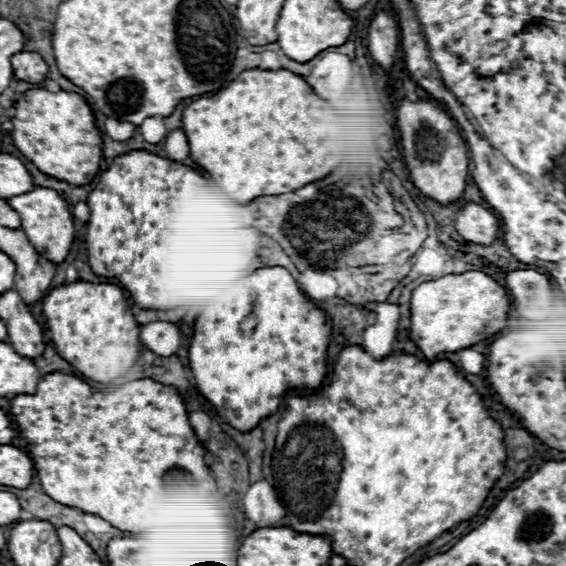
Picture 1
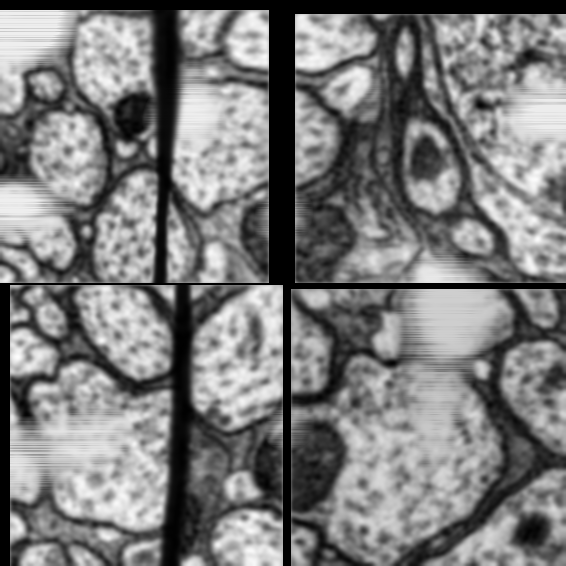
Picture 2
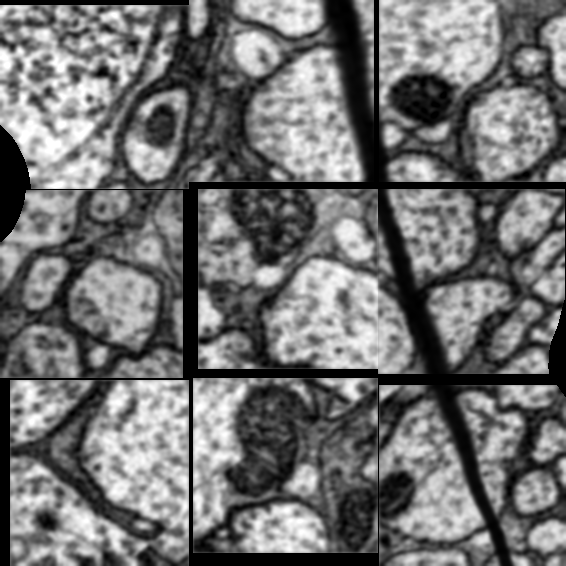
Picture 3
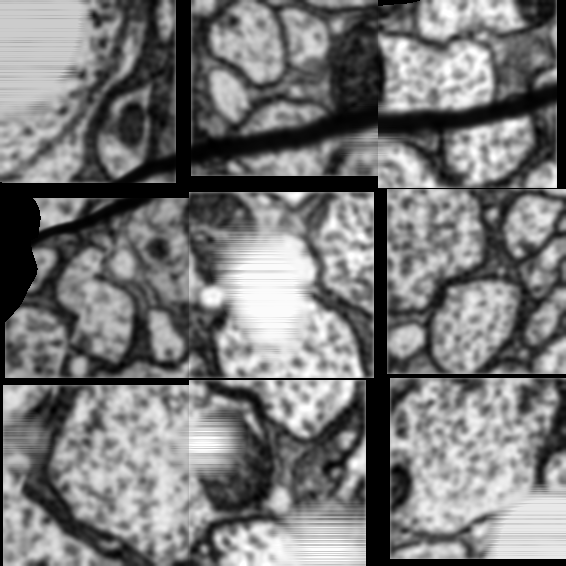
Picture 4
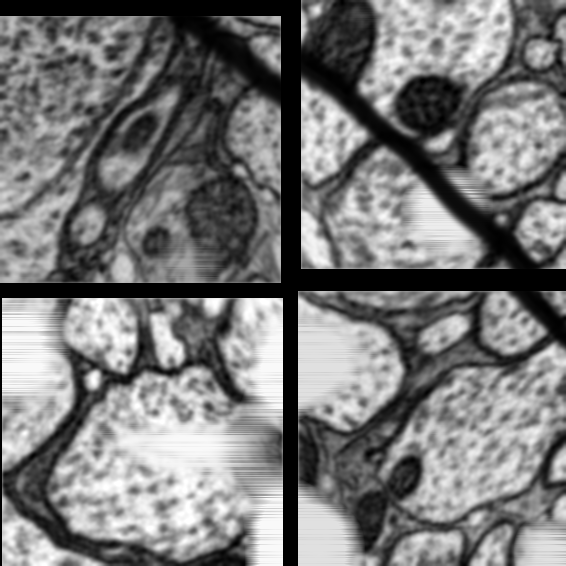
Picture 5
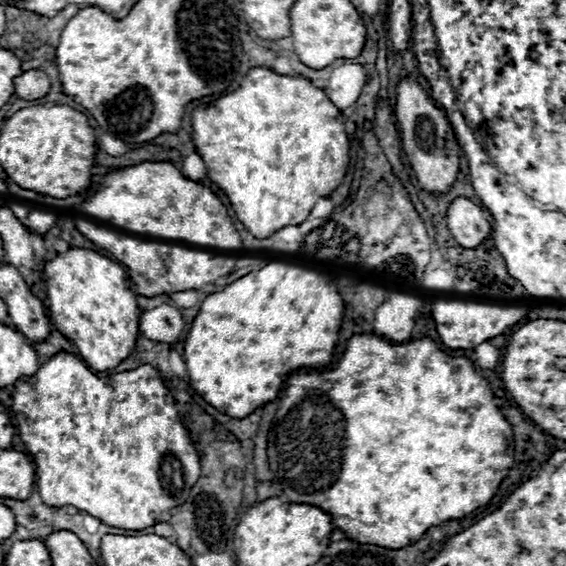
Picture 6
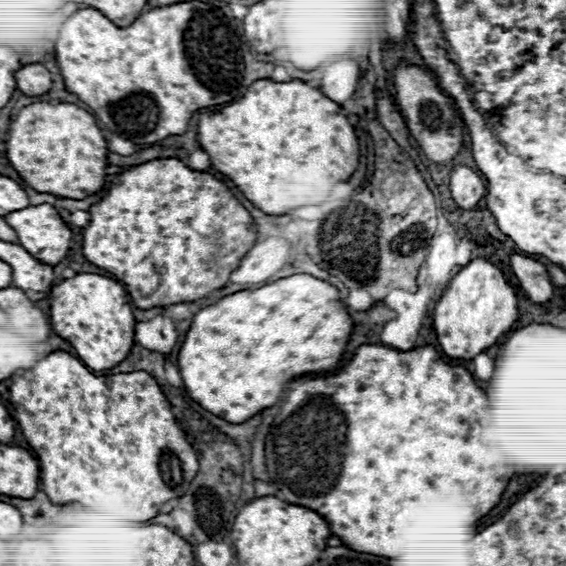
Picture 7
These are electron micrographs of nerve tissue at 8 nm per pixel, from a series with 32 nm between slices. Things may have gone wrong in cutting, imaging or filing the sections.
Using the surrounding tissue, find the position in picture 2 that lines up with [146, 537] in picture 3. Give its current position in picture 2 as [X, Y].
[434, 554]

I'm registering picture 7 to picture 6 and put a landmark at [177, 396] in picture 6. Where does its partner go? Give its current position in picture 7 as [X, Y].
[173, 401]

